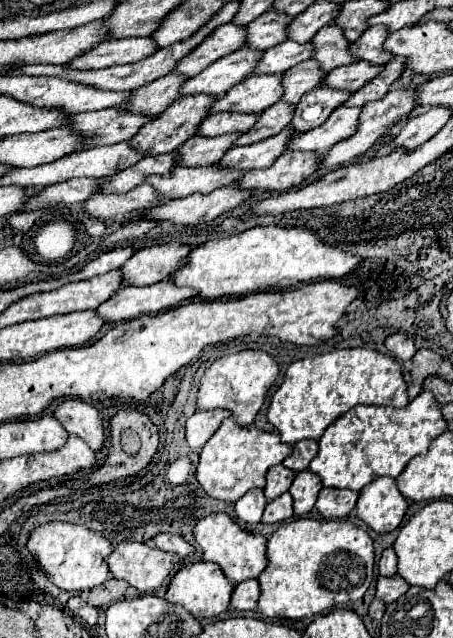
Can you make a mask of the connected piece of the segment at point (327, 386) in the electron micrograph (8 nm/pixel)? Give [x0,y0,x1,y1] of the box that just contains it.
[267,347,407,445]

